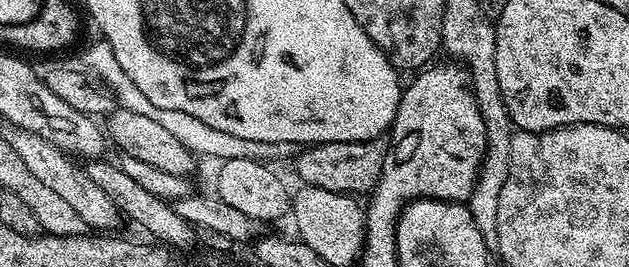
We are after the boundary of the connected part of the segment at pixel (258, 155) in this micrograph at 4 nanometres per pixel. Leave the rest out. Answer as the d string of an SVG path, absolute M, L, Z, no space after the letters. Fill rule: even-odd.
M97 39L83 55L82 64L108 89L115 97L116 104L125 110L138 112L141 115L148 116L149 119L156 120L162 128L167 128L172 136L183 142L185 147L189 147L192 153L201 156L217 158L217 161L224 161L229 158L247 158L254 161L260 161L263 164L277 165L279 161L294 162L304 150L304 146L297 143L280 142L264 143L260 140L240 139L229 132L217 131L209 127L208 124L201 123L199 119L194 119L193 115L185 115L181 111L170 111L164 108L158 108L149 102L144 94L129 79L125 71L121 71L121 65L113 55L109 43L102 39Z

